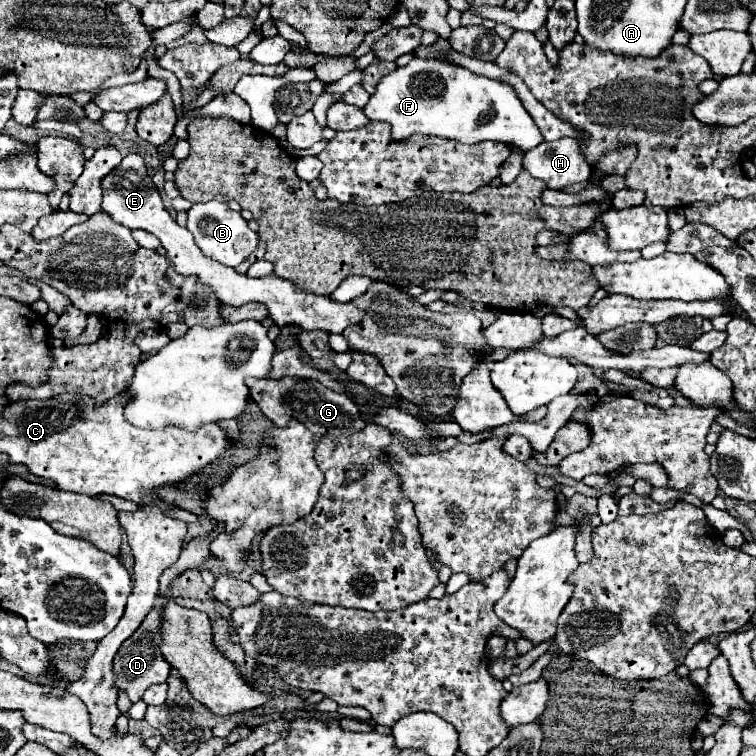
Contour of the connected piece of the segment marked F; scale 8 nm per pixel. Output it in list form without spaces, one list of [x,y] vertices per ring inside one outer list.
[[[416,56],[406,66],[392,70],[378,82],[376,92],[370,96],[362,112],[368,120],[390,122],[394,140],[424,134],[458,140],[462,144],[496,140],[522,150],[530,150],[544,140],[510,84],[478,76],[456,64]]]

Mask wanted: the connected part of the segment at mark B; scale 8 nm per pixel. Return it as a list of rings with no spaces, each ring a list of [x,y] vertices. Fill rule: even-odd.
[[[218,200],[194,204],[188,210],[188,230],[194,234],[196,246],[208,258],[212,258],[224,266],[232,266],[232,268],[242,264],[258,246],[258,234],[248,228],[246,220],[238,212],[230,210],[224,202],[218,202]]]

